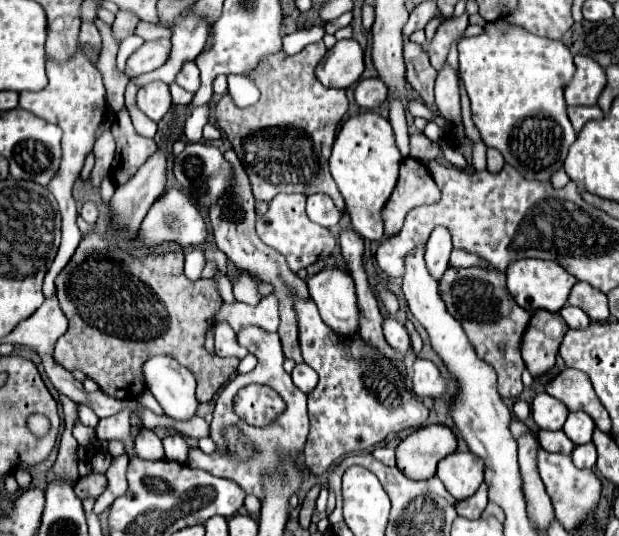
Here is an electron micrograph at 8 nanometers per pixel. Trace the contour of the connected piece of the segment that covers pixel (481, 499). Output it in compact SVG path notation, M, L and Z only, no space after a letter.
M483 482L481 488L479 488L471 498L459 500L457 504L455 504L457 514L463 516L463 518L473 518L473 520L479 518L481 512L483 512L483 508L485 508L485 504L487 504L487 496L489 496L489 488L487 488L487 484Z

